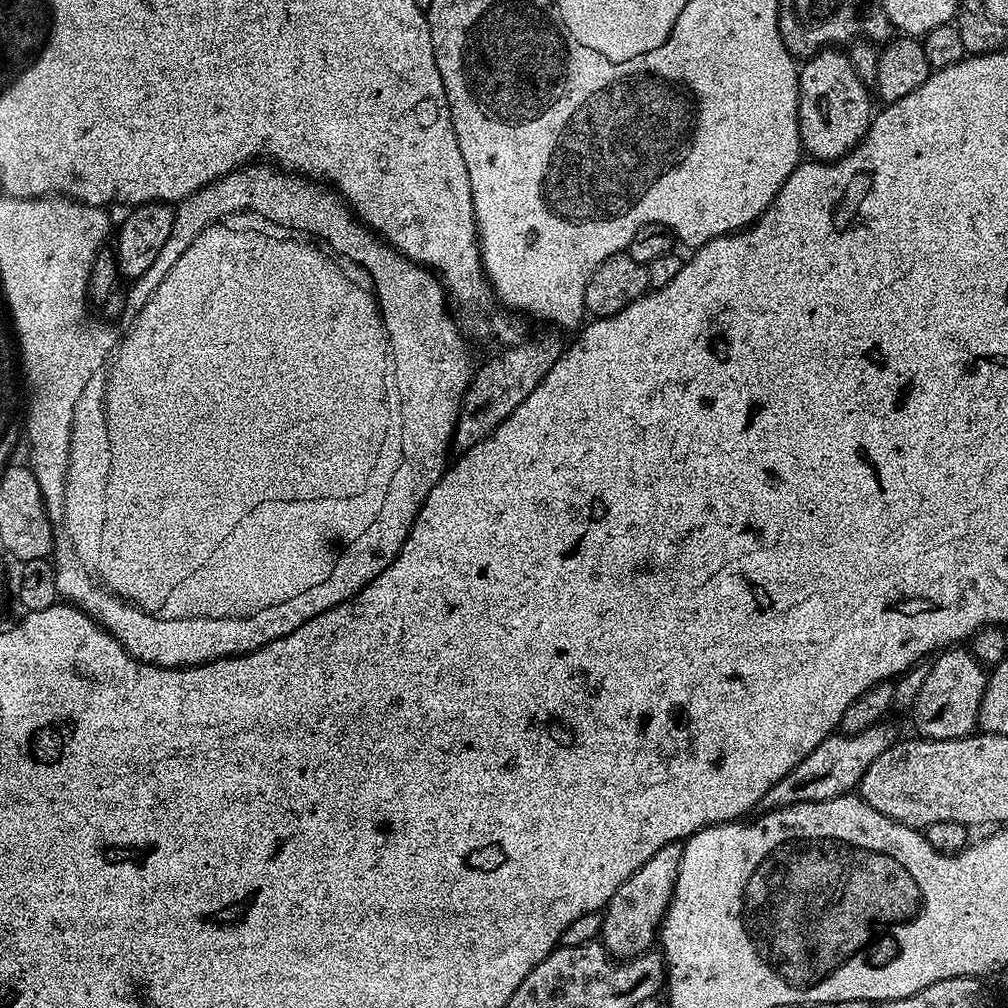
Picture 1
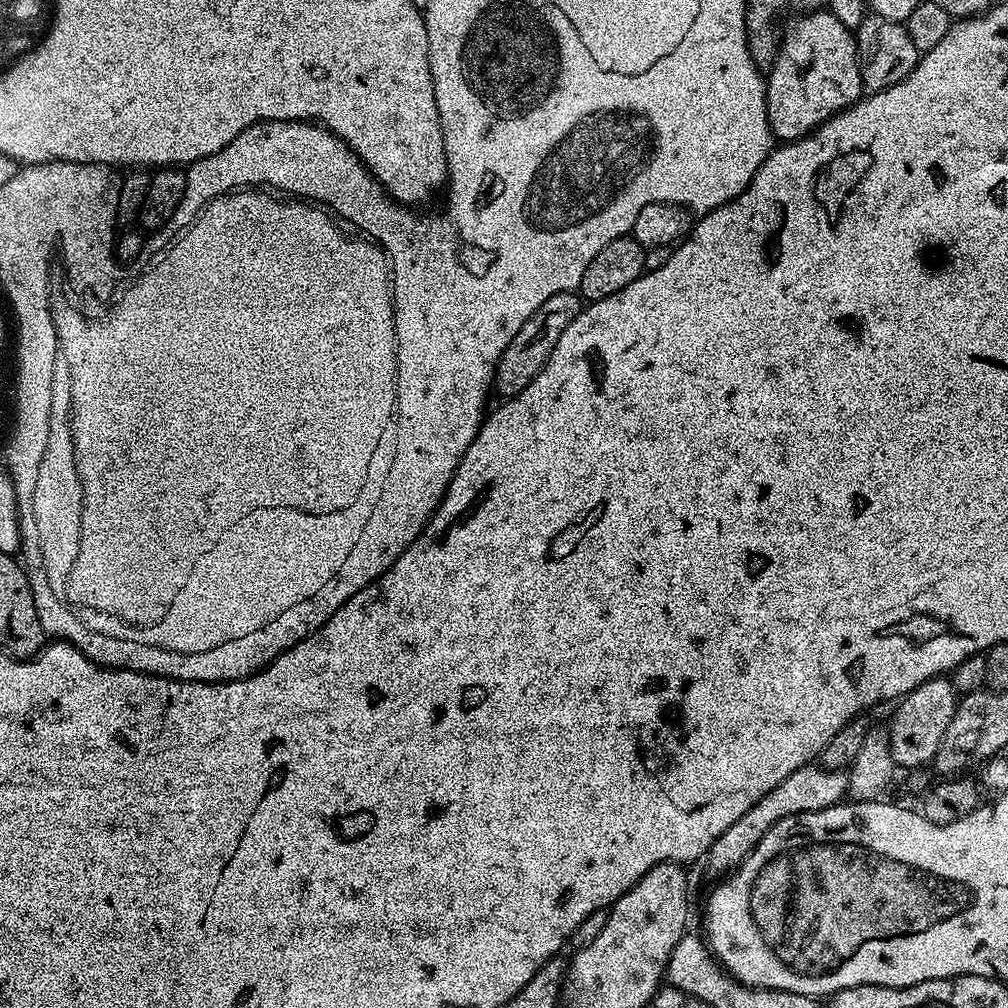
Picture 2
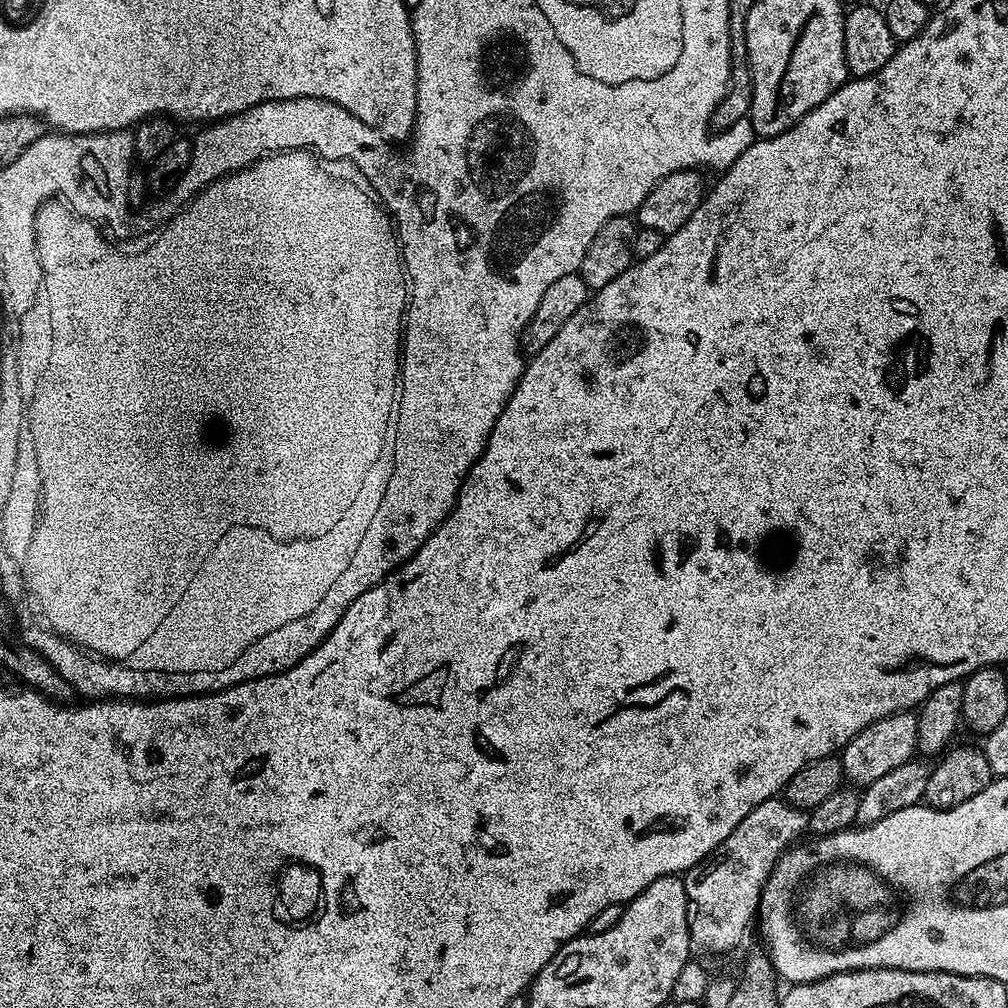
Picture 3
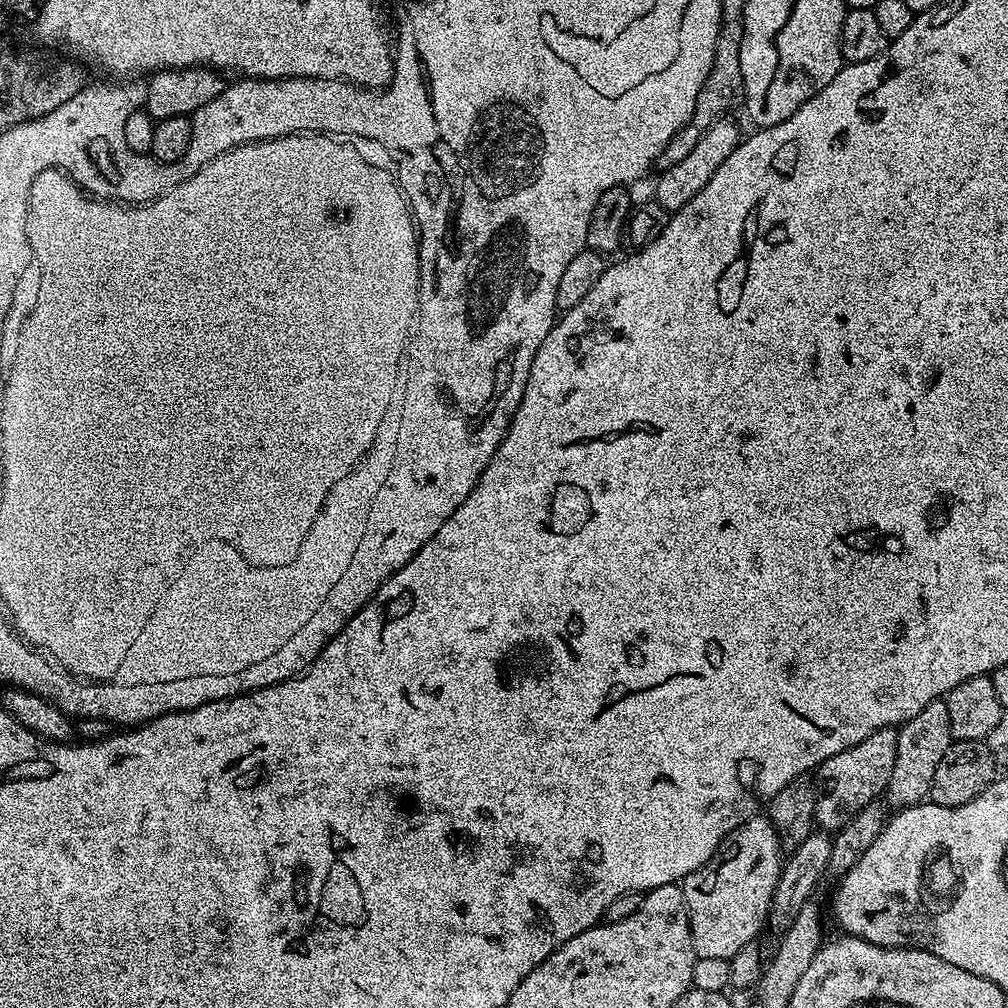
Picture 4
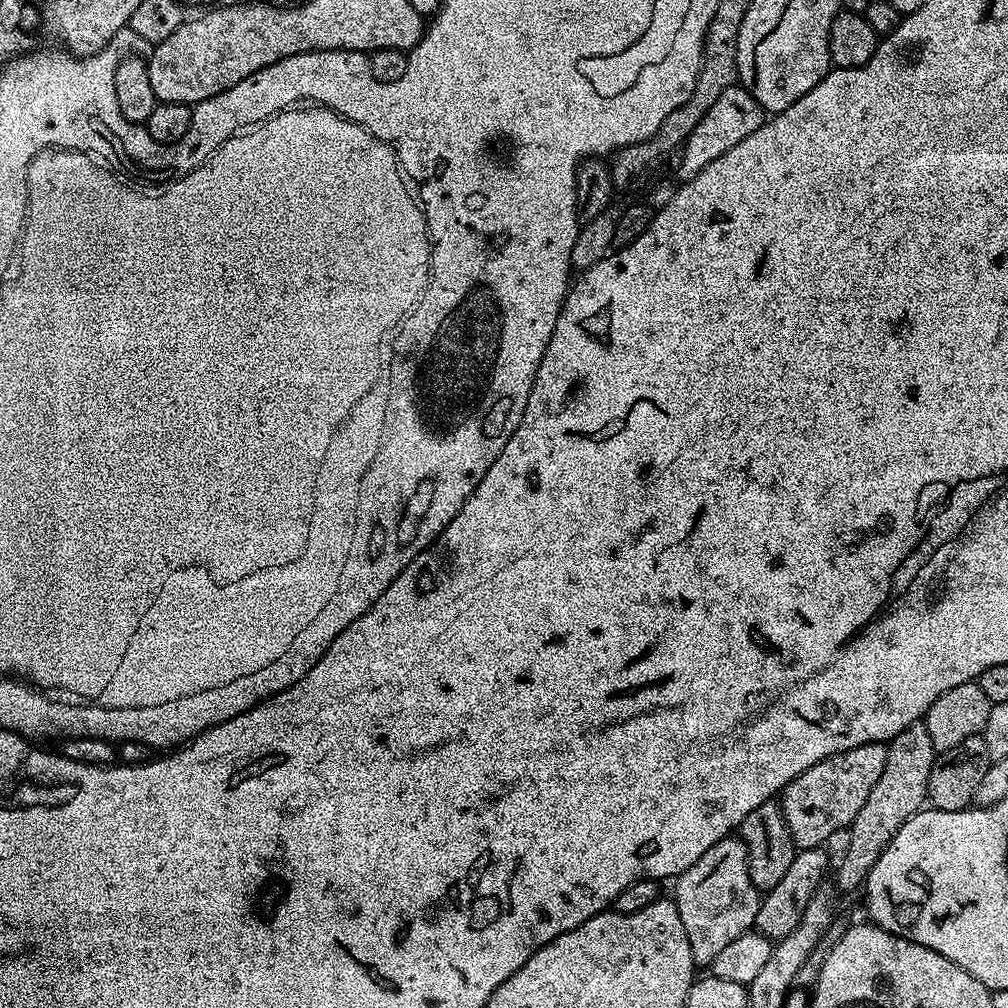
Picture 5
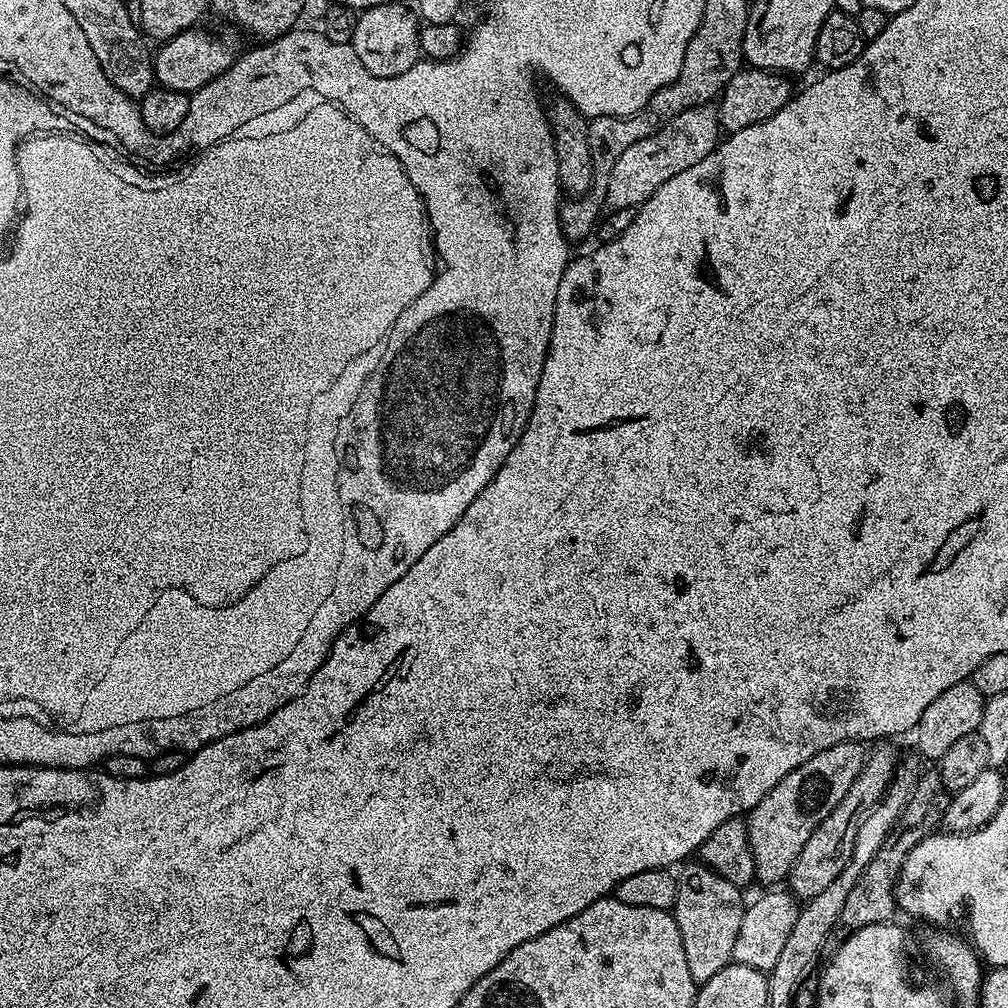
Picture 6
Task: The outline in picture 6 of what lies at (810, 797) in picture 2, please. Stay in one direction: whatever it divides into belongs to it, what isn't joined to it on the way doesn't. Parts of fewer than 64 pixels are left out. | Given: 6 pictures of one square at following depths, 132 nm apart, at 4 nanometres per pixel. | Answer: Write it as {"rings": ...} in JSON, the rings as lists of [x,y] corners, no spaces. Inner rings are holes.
{"rings":[[[692,863],[687,865],[684,877],[679,877],[674,915],[682,934],[682,950],[686,950],[686,966],[690,966],[697,985],[702,985],[714,978],[718,970],[733,963],[734,941],[738,939],[738,926],[742,926],[746,900],[740,897],[743,896],[741,889],[726,878],[699,863]]]}

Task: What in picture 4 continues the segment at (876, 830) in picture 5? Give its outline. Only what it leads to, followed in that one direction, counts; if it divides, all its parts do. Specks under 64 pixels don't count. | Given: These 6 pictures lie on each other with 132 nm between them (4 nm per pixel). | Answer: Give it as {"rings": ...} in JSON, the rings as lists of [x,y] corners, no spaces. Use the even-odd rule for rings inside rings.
{"rings":[[[947,699],[935,700],[930,702],[930,706],[926,706],[926,710],[918,710],[914,718],[899,725],[896,737],[898,746],[894,758],[894,770],[890,774],[890,782],[886,789],[886,800],[889,805],[893,804],[893,809],[899,810],[921,803],[931,793],[934,770],[938,770],[942,754],[946,754],[946,750],[954,742],[950,730]]]}

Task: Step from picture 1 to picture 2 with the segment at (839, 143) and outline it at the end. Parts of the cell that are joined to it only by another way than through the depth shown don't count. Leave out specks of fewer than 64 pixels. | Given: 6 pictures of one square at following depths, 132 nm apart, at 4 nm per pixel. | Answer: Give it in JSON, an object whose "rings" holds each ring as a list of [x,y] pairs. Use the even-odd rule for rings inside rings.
{"rings":[[[813,10],[797,15],[793,20],[796,21],[779,37],[778,47],[775,49],[776,61],[773,62],[772,69],[767,69],[766,72],[768,121],[773,137],[780,142],[800,140],[808,136],[822,122],[856,103],[862,96],[856,38],[849,28],[842,26],[842,22],[838,22],[831,10]]]}

